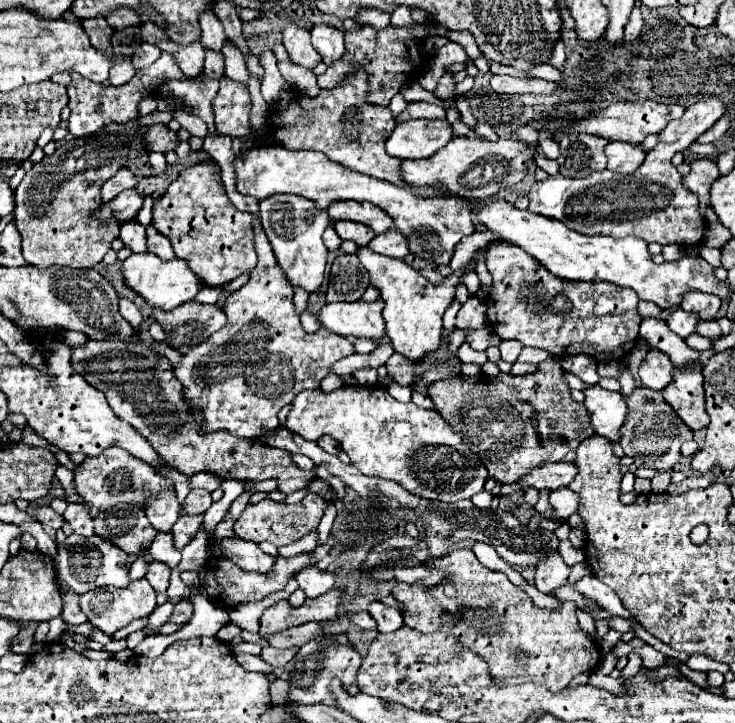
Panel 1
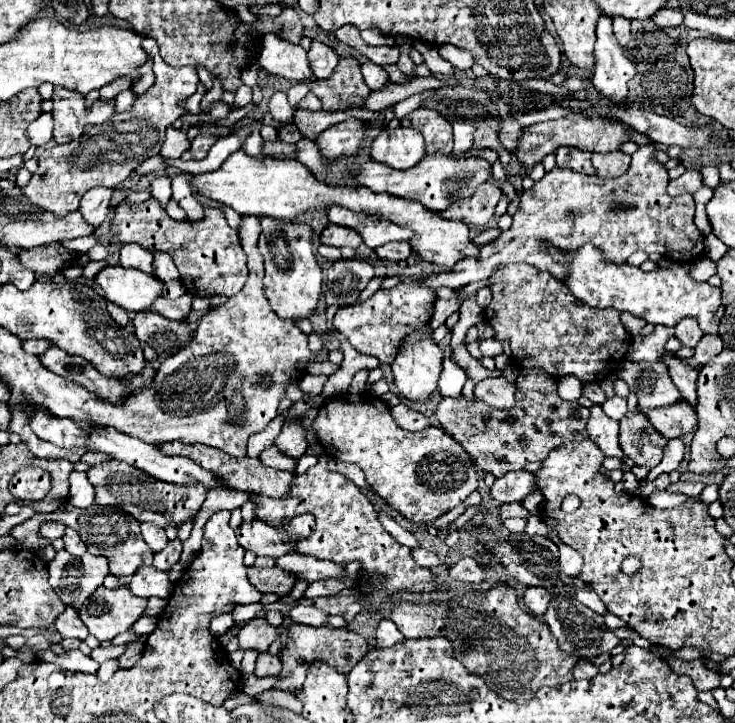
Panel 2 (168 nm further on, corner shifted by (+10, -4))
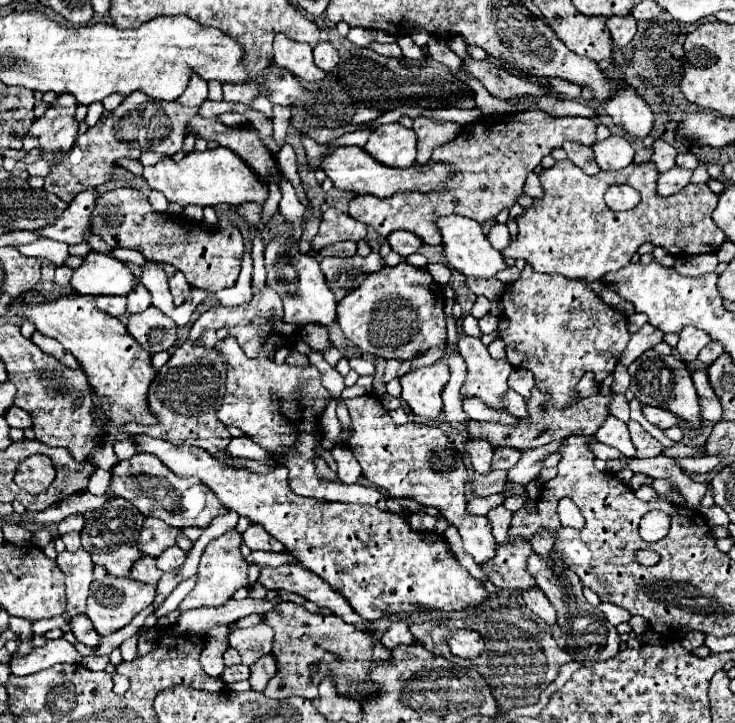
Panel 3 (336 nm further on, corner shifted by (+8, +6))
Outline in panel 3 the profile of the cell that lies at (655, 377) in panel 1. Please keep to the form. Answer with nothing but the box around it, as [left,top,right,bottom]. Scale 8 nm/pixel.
[627,349,703,429]

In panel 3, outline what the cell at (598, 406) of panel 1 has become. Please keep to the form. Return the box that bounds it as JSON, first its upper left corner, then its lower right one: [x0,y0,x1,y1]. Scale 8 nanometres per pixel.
[595,415,635,457]

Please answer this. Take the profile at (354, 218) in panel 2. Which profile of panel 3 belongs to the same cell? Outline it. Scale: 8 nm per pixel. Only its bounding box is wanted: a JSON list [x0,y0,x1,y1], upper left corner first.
[349,111,597,245]

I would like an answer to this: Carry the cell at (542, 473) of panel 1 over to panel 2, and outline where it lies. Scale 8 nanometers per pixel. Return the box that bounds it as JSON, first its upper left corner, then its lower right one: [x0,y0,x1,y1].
[491,471,535,503]

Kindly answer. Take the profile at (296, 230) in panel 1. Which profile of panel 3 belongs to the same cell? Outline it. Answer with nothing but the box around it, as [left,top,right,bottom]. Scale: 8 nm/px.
[265,233,335,325]

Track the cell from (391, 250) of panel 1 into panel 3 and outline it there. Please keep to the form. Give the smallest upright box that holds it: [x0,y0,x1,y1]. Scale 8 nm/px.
[387,231,423,257]

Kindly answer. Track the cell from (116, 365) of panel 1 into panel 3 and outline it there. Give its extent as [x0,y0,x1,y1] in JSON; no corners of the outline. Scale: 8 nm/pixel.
[31,331,81,369]

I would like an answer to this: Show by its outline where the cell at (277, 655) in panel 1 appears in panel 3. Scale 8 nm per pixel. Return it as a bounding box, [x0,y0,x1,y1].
[249,653,277,691]

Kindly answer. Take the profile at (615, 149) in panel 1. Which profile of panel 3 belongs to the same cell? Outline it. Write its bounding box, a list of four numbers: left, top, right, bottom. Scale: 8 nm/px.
[593,135,635,171]

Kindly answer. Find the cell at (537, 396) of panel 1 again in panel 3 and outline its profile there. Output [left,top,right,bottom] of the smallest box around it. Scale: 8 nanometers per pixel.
[467,385,611,451]

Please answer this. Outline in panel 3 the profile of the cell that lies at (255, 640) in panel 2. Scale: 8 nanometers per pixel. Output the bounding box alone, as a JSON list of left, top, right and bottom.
[229,623,273,665]

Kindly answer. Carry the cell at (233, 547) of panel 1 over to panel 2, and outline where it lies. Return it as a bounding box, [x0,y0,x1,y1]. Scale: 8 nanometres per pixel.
[249,567,297,597]

